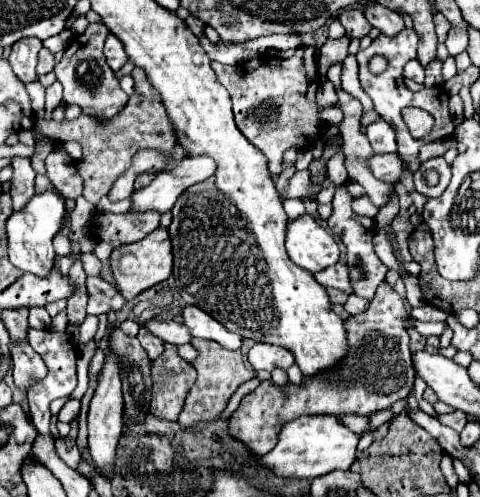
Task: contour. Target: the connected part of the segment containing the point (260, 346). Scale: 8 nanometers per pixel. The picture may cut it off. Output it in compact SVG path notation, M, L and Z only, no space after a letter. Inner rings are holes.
M255 343L249 349L249 363L253 365L253 369L267 369L267 371L273 371L275 367L287 369L293 361L295 359L289 349L275 347L269 343Z

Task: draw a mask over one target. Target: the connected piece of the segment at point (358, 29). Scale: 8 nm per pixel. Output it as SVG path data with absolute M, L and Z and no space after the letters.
M343 9L339 15L339 21L343 23L343 27L351 39L361 39L363 35L367 35L371 31L371 25L363 17L361 9Z

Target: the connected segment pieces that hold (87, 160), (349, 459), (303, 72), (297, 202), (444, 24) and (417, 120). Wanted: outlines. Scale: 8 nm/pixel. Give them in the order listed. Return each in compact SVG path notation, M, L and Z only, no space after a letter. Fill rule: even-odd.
M135 67L131 75L135 79L135 93L129 97L123 111L119 111L111 119L97 119L89 115L81 115L75 121L37 119L37 129L49 139L51 135L55 135L59 139L77 141L83 147L83 157L79 159L79 169L83 169L83 177L87 177L87 189L83 191L83 197L93 205L97 205L99 197L109 193L115 179L131 167L131 159L135 153L143 149L171 153L175 147L171 125L167 125L167 115L163 113L163 105L159 105L159 97L155 97L155 89L151 89L145 73L139 67Z
M303 415L283 427L275 449L263 455L259 463L267 465L279 477L313 479L335 469L349 469L357 459L357 443L359 433L345 427L335 415Z
M301 45L293 57L289 59L279 59L279 57L255 57L247 63L239 63L239 65L223 65L213 61L211 67L217 73L219 83L229 91L231 101L233 101L233 113L235 113L235 123L239 127L239 131L259 149L267 155L269 159L269 171L271 175L279 175L281 173L281 157L283 151L301 145L303 149L307 149L305 145L311 145L315 141L321 139L325 123L319 117L319 103L315 99L317 87L319 87L319 75L317 75L317 49L313 45Z
M283 199L283 207L285 207L285 213L289 217L301 217L305 213L301 199Z
M435 13L435 27L437 27L437 37L439 37L439 41L445 41L445 35L447 35L447 31L451 29L451 23L445 19L443 13Z
M409 107L409 109L405 109L403 119L405 119L407 127L409 127L409 133L411 133L415 139L427 137L427 135L431 133L431 129L433 129L433 117L431 117L427 111L423 111L423 109Z

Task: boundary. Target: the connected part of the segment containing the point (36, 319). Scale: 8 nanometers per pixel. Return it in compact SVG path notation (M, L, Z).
M31 307L28 324L34 329L48 329L51 325L51 317L44 307Z

